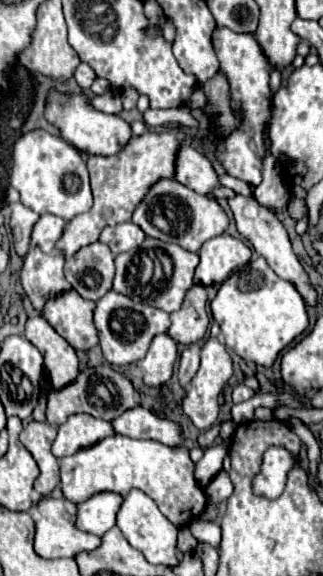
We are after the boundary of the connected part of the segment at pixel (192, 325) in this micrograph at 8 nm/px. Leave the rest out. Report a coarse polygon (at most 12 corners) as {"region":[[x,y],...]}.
{"region":[[188,290],[182,308],[170,314],[170,338],[200,340],[208,330],[206,290]]}

